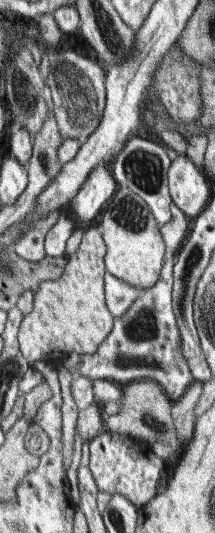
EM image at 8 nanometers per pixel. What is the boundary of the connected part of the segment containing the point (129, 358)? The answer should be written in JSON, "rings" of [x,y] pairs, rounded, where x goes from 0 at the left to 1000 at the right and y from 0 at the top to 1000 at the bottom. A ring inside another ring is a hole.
{"rings":[[[809,381],[791,388],[795,415],[744,428],[767,454],[772,473],[744,522],[712,538],[684,540],[619,567],[581,591],[530,597],[530,612],[498,636],[423,666],[372,664],[381,677],[316,694],[344,707],[488,711],[549,720],[619,713],[698,713],[730,717],[767,732],[805,758],[865,735],[865,730],[916,711],[888,704],[870,677],[842,659],[842,627],[823,617],[805,583],[800,538],[805,499],[819,492],[823,467],[851,456],[851,445],[879,426],[879,407]]]}

